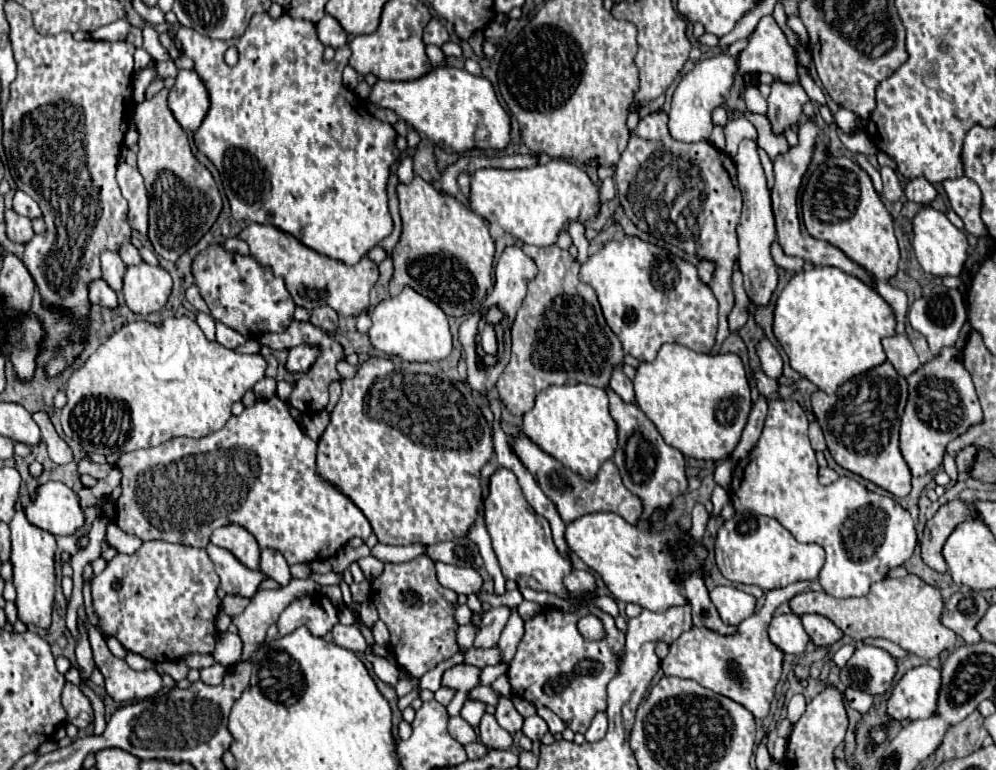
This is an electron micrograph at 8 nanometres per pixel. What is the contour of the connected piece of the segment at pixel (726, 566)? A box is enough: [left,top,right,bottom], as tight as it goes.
[715,512,825,590]

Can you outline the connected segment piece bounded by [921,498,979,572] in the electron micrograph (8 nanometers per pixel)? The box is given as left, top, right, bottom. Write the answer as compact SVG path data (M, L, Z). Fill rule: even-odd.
M955 498L955 500L949 500L947 504L943 504L925 526L925 534L921 540L921 554L923 554L925 564L929 564L937 572L947 572L947 562L943 560L943 554L941 554L947 536L961 522L975 520L975 518L979 518L979 516L973 510L973 506L961 498Z

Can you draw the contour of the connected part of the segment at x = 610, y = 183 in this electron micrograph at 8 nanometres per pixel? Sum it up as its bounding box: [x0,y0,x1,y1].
[600,177,616,204]

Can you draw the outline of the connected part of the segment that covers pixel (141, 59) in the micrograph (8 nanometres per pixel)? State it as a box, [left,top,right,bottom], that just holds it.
[133,48,151,76]

